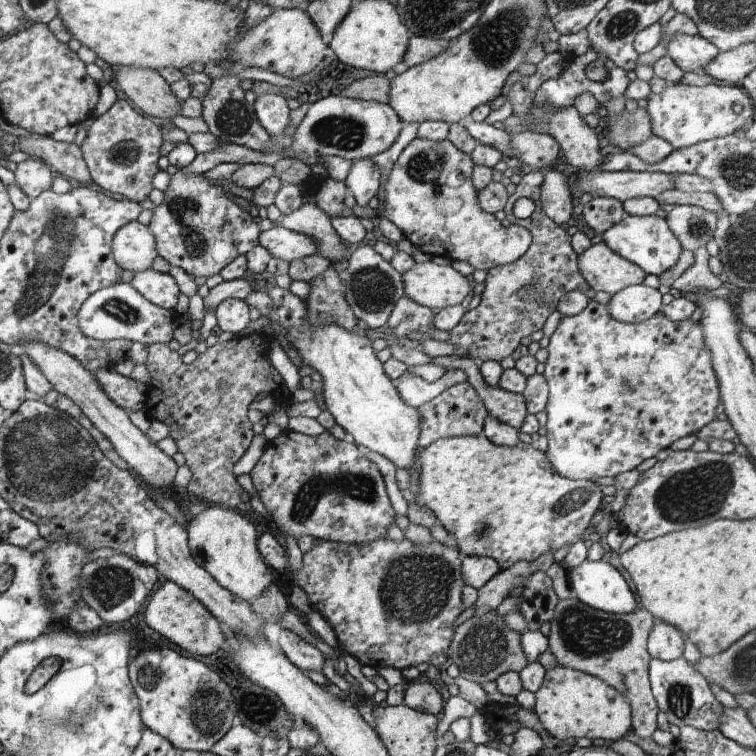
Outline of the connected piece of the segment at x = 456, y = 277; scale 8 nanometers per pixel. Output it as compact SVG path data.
M432 260L415 263L402 276L405 295L434 310L460 305L470 292L470 282L462 274Z

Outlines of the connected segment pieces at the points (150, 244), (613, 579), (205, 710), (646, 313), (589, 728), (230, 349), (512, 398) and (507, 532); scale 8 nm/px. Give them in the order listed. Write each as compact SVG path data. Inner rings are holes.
M132 221L113 236L112 257L123 270L137 273L149 269L157 255L156 237L148 225Z
M586 559L580 567L568 571L568 580L573 595L578 597L582 603L586 603L592 608L612 614L626 614L637 609L634 594L630 591L622 574L602 559L599 561L589 561Z
M156 647L152 650L142 650L130 662L130 680L134 680L133 689L138 692L137 699L142 700L141 721L145 728L169 740L177 750L210 751L231 729L232 720L236 716L232 692L212 668L208 668L196 658L182 656L170 648Z
M640 283L614 293L606 306L612 318L639 323L662 310L662 295L658 289Z
M558 664L546 671L535 697L536 703L532 710L544 728L560 740L598 738L616 742L633 731L630 701L619 690L590 673Z
M252 334L248 336L243 336L240 338L233 339L225 343L216 343L214 346L208 347L207 351L204 354L198 355L192 363L186 364L182 361L181 356L178 354L178 351L171 350L167 344L164 343L154 343L151 344L148 349L146 368L151 376L151 382L147 385L147 405L145 406L145 412L150 416L152 420L158 420L165 422L170 427L169 436L174 438L176 441L178 452L181 452L185 458L185 464L190 468L192 472L192 478L189 484L187 485L187 490L190 494L194 495L194 499L202 500L206 504L223 504L226 505L226 508L237 510L238 504L241 501L247 500L247 493L237 481L237 476L233 473L234 465L242 458L242 455L248 450L248 447L251 445L252 439L255 436L252 425L253 423L248 419L248 410L250 406L253 406L253 400L258 394L262 392L280 392L280 384L284 384L284 379L282 375L274 368L274 365L270 362L269 359L269 344L272 342L272 338L264 336L264 370L262 370L262 338L260 334ZM246 352L248 352L248 380L246 380L246 366L244 366L244 360L246 360ZM223 383L229 385L228 390L223 389Z
M452 355L434 356L432 362L445 369L460 369L466 373L467 381L476 389L486 410L500 422L512 425L520 430L527 417L527 404L523 394L490 388L483 379L479 363L468 357L453 357Z
M464 435L457 437L448 437L438 439L436 442L427 446L420 455L420 494L415 498L421 505L426 505L437 516L437 522L447 531L452 532L456 538L457 546L464 554L468 555L484 555L492 557L498 561L502 569L510 568L521 560L532 561L542 556L545 552L556 552L562 546L570 546L570 544L582 541L584 530L590 525L590 520L594 518L596 511L605 504L604 495L600 491L600 485L595 481L584 479L574 479L563 477L554 467L553 463L548 459L544 451L537 449L535 443L529 444L520 441L513 447L496 444L486 435L478 436Z

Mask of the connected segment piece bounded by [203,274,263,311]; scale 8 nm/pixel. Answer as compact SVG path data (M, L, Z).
M247 274L233 281L222 281L218 286L210 289L208 296L203 298L206 309L215 310L216 306L227 298L247 300L256 291L261 290L263 284L251 279Z

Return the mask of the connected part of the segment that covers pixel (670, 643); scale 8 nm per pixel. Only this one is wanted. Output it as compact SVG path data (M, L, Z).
M666 621L653 624L647 638L647 649L652 659L673 661L684 654L684 638L679 628Z

